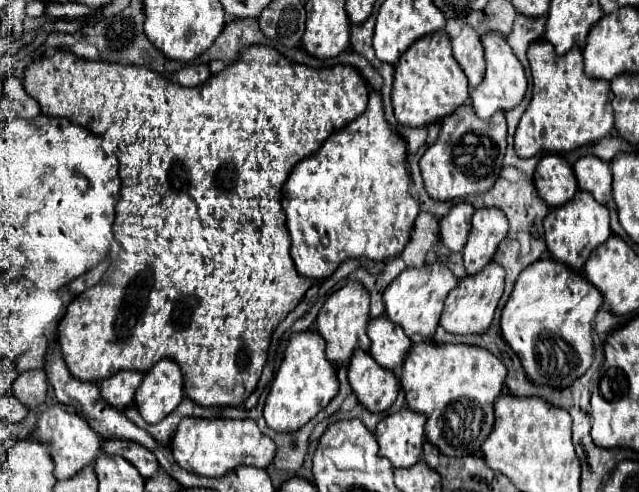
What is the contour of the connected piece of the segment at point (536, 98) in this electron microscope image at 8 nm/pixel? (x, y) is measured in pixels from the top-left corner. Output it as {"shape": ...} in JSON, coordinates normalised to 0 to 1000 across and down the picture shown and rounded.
{"shape":[[[840,79],[828,91],[825,116],[834,148],[834,197],[806,266],[812,319],[834,319],[844,307],[894,307],[953,274],[959,262],[953,165],[925,161],[912,148],[909,100],[894,100],[884,116],[872,116],[859,83]]]}

